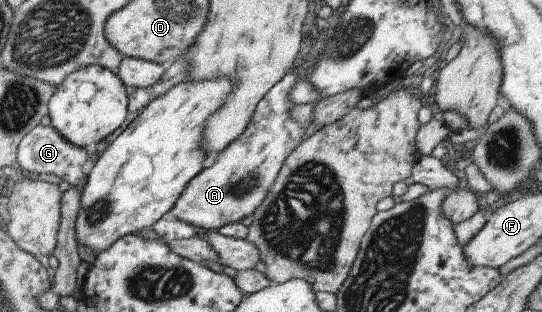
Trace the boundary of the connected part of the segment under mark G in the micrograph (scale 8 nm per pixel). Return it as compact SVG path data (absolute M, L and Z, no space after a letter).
M40 124L21 139L16 150L16 162L19 163L23 171L35 175L56 174L72 187L81 187L81 192L87 182L86 162L88 158L89 150L67 142L53 126L46 127Z

